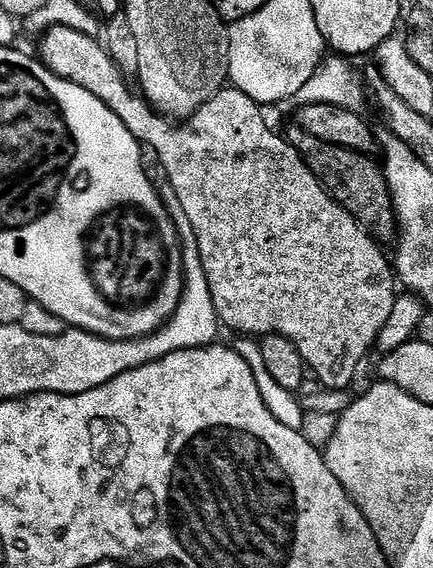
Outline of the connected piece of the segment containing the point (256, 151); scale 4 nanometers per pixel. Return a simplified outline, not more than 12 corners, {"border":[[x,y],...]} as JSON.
{"border":[[92,34],[38,56],[159,156],[220,322],[346,390],[393,315],[380,242],[264,110],[176,124]]}

